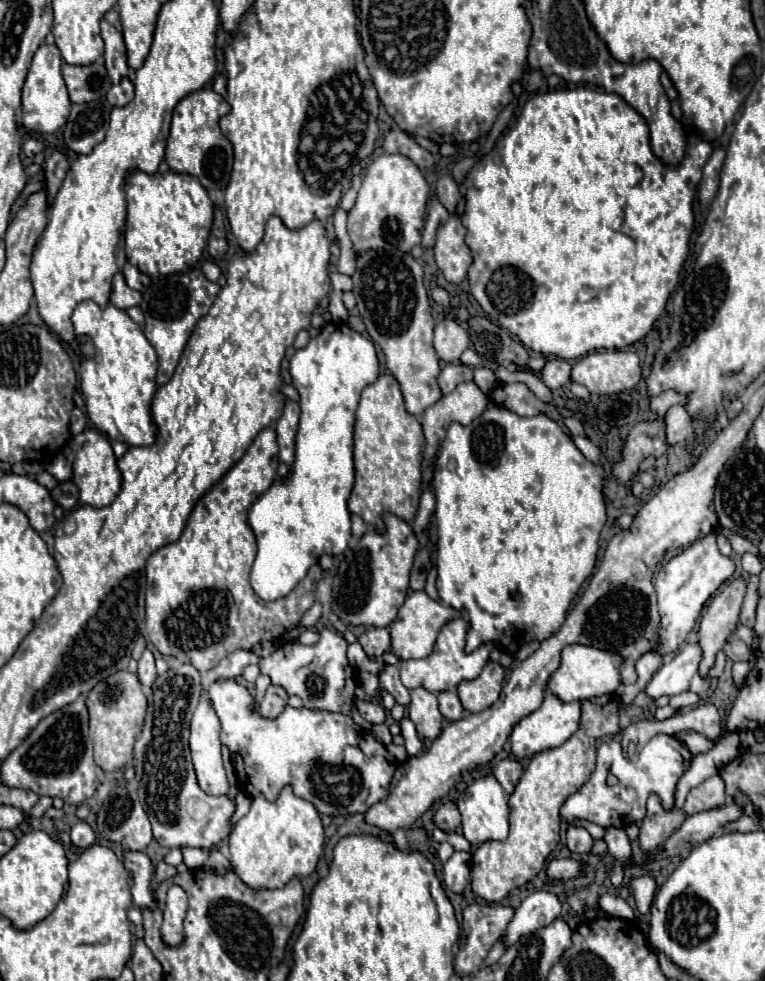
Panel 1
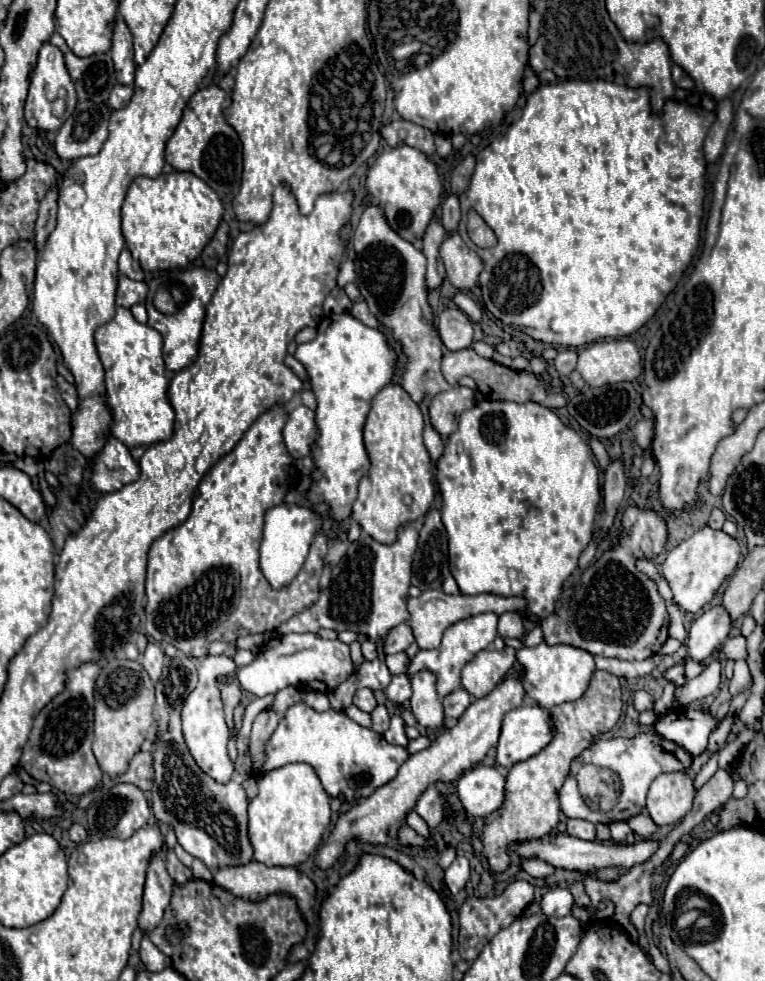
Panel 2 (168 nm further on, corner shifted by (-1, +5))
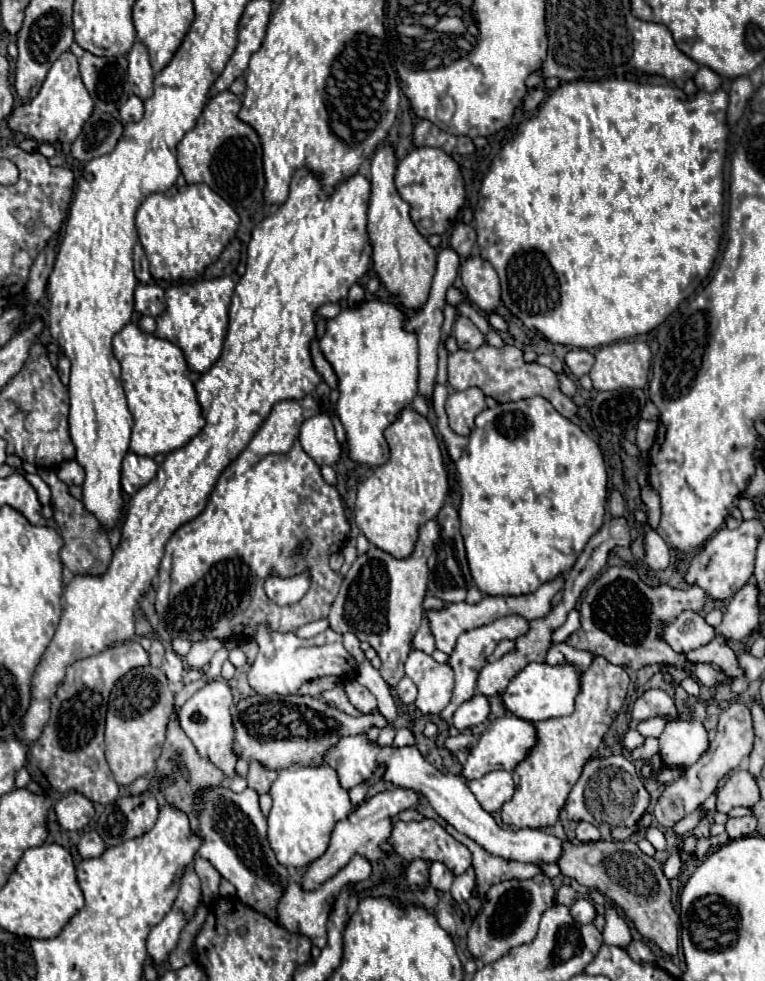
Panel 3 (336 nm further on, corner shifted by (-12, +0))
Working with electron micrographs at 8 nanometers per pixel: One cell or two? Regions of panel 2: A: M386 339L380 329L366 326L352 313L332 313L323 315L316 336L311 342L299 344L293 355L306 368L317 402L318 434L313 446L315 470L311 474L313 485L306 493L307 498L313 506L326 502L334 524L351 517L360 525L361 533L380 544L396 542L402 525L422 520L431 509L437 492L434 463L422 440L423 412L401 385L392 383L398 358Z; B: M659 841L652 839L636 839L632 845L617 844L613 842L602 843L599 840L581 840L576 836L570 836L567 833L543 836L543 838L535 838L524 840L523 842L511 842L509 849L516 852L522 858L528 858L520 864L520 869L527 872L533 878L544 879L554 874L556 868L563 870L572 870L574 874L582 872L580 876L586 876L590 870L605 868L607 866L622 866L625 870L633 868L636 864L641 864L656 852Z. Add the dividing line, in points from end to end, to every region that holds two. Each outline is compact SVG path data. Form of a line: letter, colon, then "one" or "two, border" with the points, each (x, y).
A: two, border (391, 383), (371, 400), (366, 416), (362, 439), (370, 467), (357, 487), (351, 516)
B: two, border (529, 859), (542, 859), (555, 868)

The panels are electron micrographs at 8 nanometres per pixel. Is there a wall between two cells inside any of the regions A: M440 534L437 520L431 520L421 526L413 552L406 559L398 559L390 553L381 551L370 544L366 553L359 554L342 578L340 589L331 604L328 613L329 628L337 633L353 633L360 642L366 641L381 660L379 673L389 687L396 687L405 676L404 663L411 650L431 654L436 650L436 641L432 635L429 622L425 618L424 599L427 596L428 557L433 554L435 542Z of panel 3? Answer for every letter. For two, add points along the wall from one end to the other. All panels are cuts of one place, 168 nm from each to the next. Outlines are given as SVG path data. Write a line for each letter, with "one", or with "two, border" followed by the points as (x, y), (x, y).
A: two, border (424, 617), (410, 640), (411, 649)

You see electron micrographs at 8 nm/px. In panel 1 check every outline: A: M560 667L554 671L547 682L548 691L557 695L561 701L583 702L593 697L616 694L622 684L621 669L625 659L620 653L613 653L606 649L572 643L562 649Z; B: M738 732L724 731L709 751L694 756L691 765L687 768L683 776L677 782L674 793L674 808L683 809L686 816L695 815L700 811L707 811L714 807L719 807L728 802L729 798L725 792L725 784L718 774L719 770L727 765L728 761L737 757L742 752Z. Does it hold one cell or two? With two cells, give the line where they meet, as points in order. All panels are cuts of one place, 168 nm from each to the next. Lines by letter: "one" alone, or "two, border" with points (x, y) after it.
A: one
B: two, border (717, 774), (705, 778), (694, 786), (686, 794), (683, 808)

